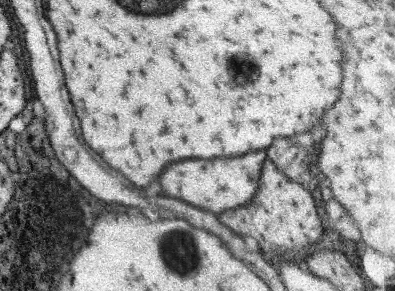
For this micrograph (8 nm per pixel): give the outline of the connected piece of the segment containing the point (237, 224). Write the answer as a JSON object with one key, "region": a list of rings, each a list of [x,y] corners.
{"region":[[[266,158],[260,170],[259,186],[251,202],[244,207],[226,210],[217,214],[217,219],[230,227],[238,235],[248,235],[262,244],[272,245],[290,251],[291,256],[300,256],[297,251],[322,240],[320,216],[323,212],[317,208],[317,200],[309,188],[292,181],[284,172]]]}

